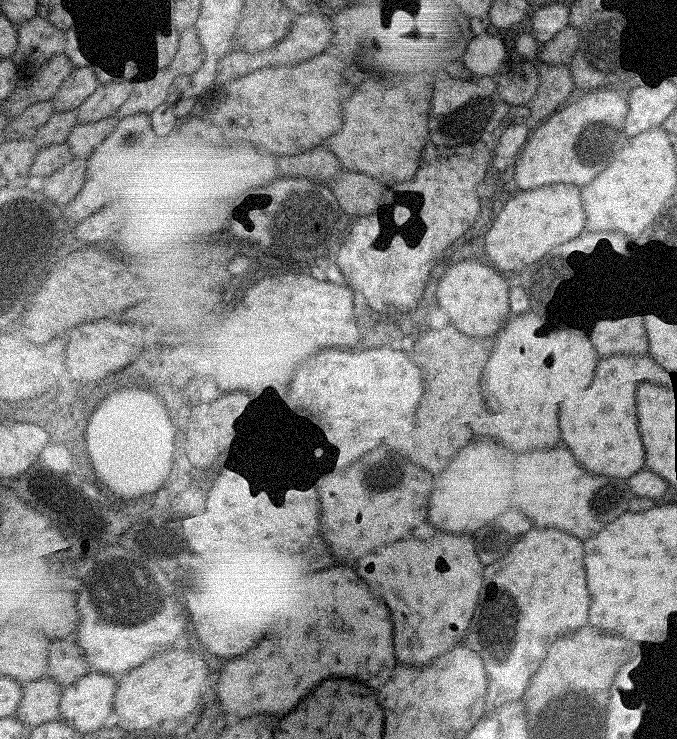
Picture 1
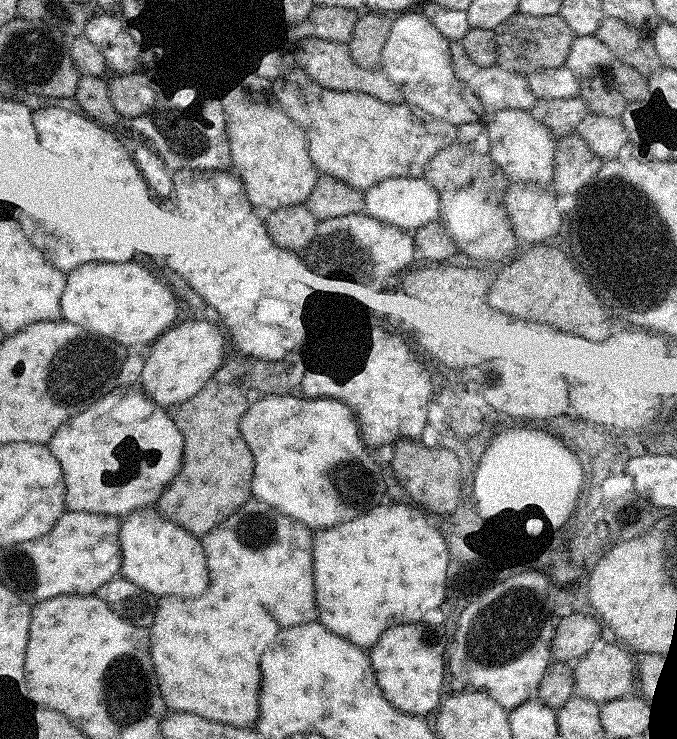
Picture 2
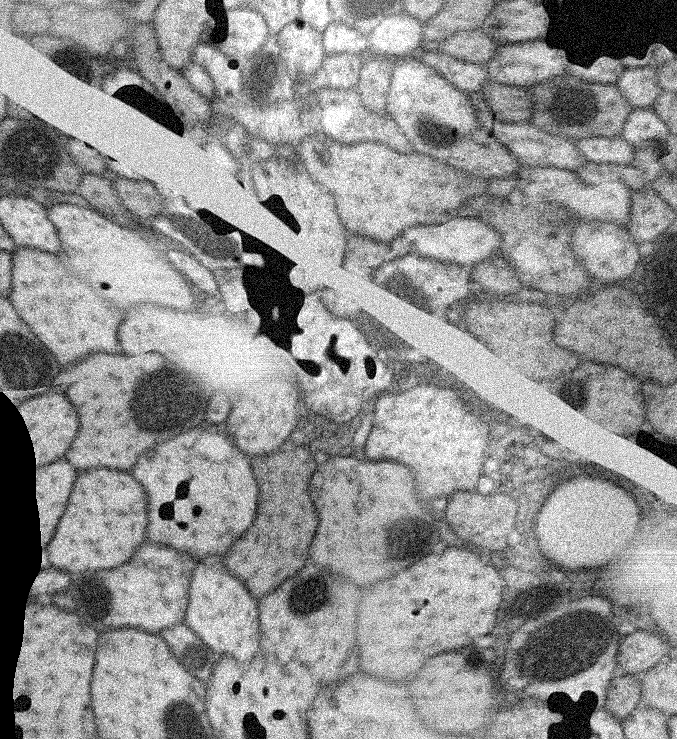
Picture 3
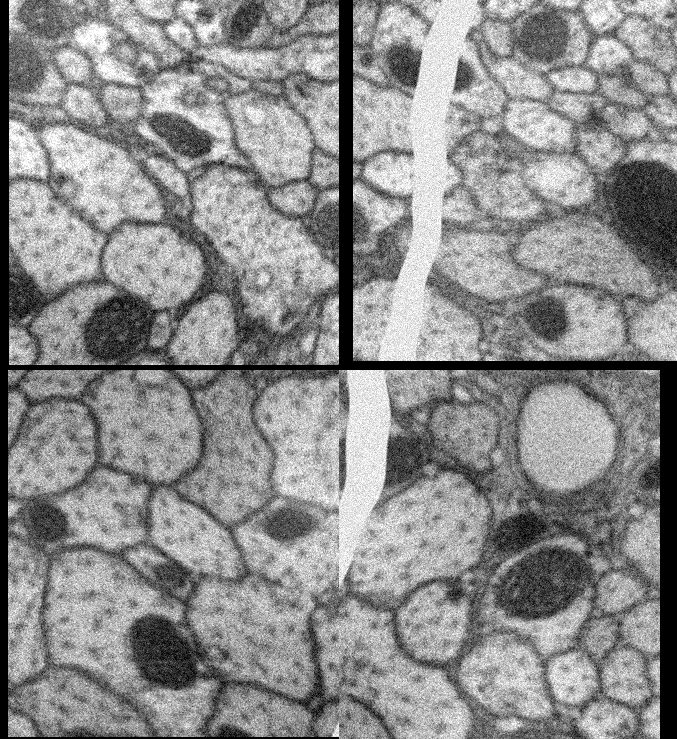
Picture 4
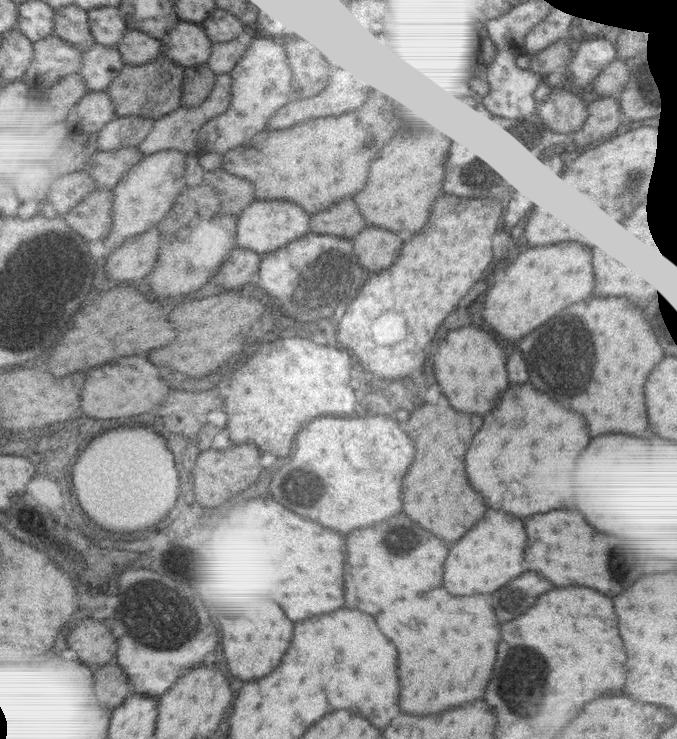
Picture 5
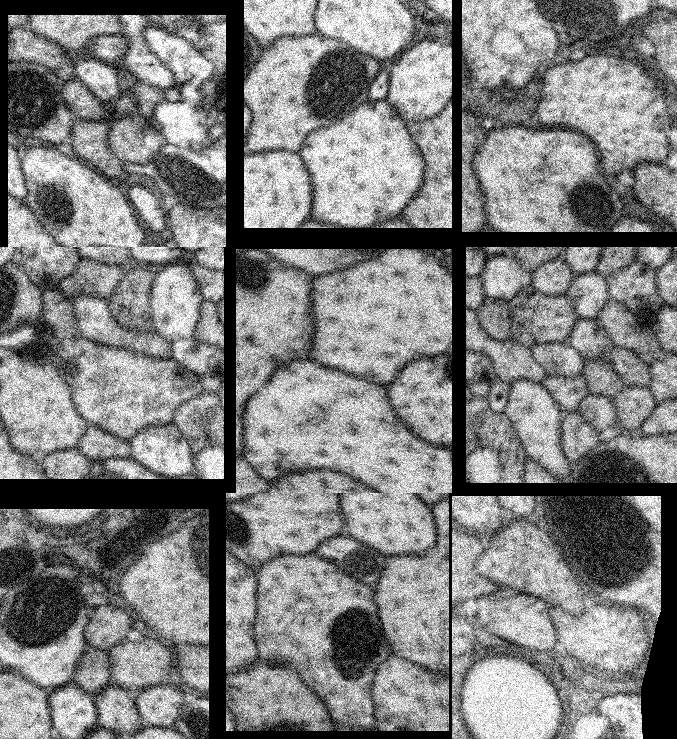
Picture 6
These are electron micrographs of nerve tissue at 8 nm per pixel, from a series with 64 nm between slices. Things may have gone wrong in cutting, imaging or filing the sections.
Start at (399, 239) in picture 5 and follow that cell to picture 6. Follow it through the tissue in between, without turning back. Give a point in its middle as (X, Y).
(67, 468)

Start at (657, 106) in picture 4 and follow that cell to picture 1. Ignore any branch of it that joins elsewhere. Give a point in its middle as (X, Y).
(16, 159)

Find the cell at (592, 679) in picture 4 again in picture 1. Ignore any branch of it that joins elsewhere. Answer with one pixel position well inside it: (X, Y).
(86, 703)

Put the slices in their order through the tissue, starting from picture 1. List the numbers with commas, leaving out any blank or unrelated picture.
1, 6, 5, 2, 3, 4

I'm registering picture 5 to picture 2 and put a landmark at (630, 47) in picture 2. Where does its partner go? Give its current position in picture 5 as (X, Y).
(52, 107)

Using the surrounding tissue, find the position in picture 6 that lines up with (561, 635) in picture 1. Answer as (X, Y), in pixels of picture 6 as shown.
(285, 662)

